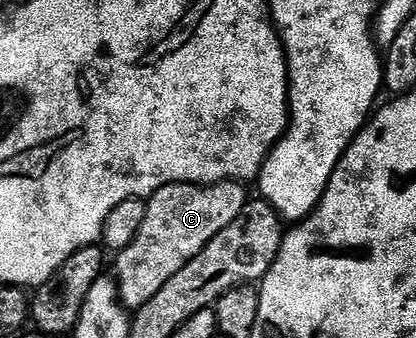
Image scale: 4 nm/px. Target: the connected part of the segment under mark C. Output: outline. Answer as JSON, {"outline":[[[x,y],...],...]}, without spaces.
{"outline":[[[224,179],[221,183],[172,183],[163,185],[163,189],[150,195],[145,204],[147,217],[143,217],[143,225],[139,225],[135,241],[131,241],[131,245],[116,256],[115,278],[121,302],[126,308],[136,309],[147,305],[147,301],[151,301],[151,297],[155,297],[155,293],[159,293],[159,289],[163,289],[163,285],[167,285],[167,281],[179,273],[179,269],[189,264],[214,237],[223,233],[223,229],[227,229],[227,225],[231,225],[231,221],[243,213],[243,205],[249,202],[251,195],[245,190],[246,184]]]}

